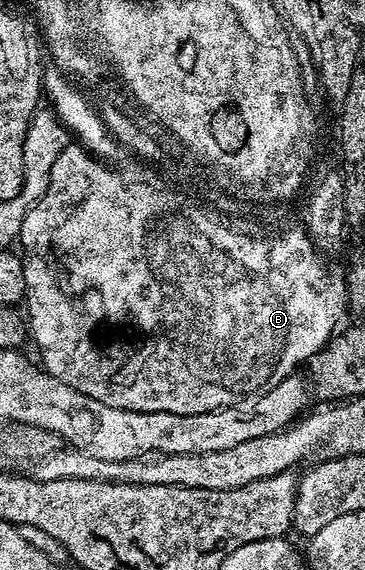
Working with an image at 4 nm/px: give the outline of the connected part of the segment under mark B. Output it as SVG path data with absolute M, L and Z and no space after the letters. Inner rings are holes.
M69 144L61 152L61 156L57 156L57 164L53 164L53 172L49 176L49 188L45 188L45 192L41 196L41 200L37 200L37 204L33 204L31 211L25 216L25 220L19 229L19 236L17 239L18 245L23 245L21 249L21 257L23 260L23 267L25 268L25 288L27 289L27 297L25 299L25 307L27 306L27 314L25 310L25 318L29 323L29 334L35 342L39 345L39 354L41 365L44 370L53 372L55 377L60 378L65 384L70 386L78 386L80 388L86 387L88 382L90 393L94 394L97 400L101 400L101 404L109 404L113 408L121 408L122 410L141 410L144 409L146 398L155 398L153 402L153 409L157 412L177 412L181 416L189 416L197 412L213 412L220 410L226 406L232 406L238 402L242 402L245 398L258 395L260 392L268 389L270 386L281 384L281 380L285 380L289 374L296 373L298 362L306 363L308 360L315 357L328 342L331 341L333 335L340 329L339 321L343 318L343 313L348 313L349 307L347 305L347 279L344 271L330 270L325 263L322 262L320 251L317 250L311 239L308 238L306 229L301 228L297 234L291 234L291 238L283 238L283 242L271 242L271 246L267 246L267 241L263 236L259 237L256 242L247 242L247 238L235 238L235 234L227 234L227 226L219 230L219 226L215 226L215 222L211 219L215 216L214 213L199 214L199 210L191 210L191 206L183 206L183 202L179 202L182 193L176 192L174 189L169 190L163 194L155 194L153 187L134 185L125 177L118 169L112 168L105 161L100 161L80 144ZM83 370L91 370L91 375L86 378L83 375Z

